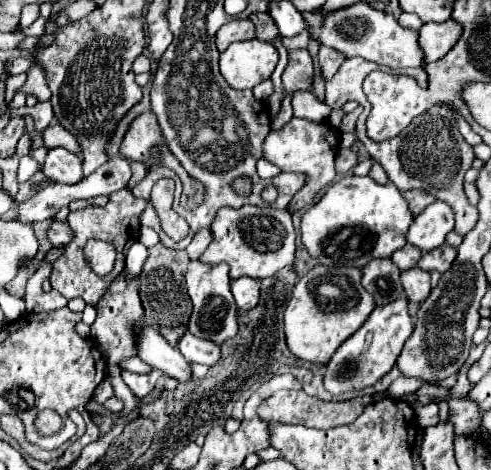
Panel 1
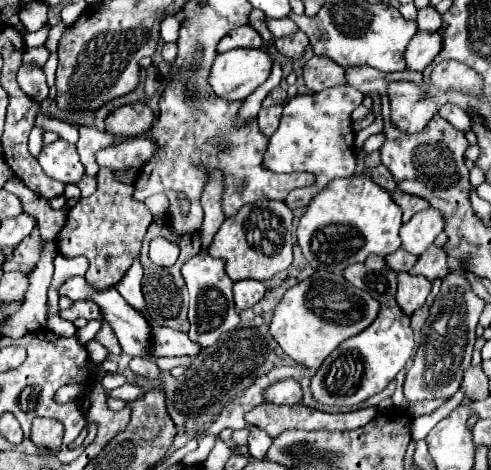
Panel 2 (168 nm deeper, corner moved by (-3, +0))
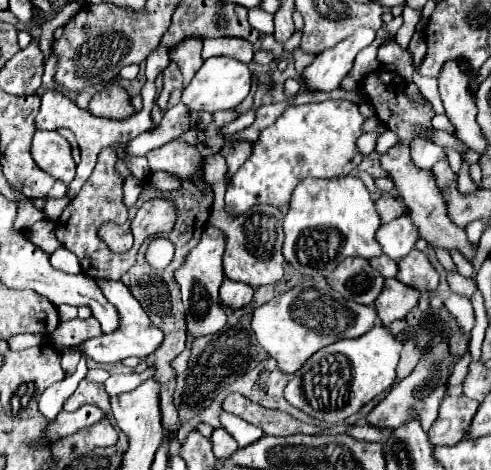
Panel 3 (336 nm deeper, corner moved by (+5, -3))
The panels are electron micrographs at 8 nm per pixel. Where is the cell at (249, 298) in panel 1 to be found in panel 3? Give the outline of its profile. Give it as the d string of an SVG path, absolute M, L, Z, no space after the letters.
M224 279L222 287L220 287L222 305L228 307L228 309L242 309L242 307L246 307L252 301L252 295L254 295L254 289L248 287L246 283L240 283L240 281Z

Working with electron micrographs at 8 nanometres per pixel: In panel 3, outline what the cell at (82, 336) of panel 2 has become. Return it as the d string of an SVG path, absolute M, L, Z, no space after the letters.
M81 353L81 358L76 371L74 371L72 375L64 377L60 383L50 385L50 387L42 393L42 397L40 397L40 409L44 409L44 417L54 419L54 417L62 411L64 401L66 401L66 399L76 391L78 383L86 377L87 372L88 367L86 357Z

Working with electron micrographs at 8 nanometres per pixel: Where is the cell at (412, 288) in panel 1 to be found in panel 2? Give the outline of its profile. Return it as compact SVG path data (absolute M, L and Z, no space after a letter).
M408 272L398 274L396 304L410 316L414 310L424 306L430 294L430 282L424 276L412 276Z

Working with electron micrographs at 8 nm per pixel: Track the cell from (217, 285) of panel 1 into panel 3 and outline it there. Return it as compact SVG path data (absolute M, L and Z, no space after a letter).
M206 227L200 243L188 253L186 261L176 271L176 281L182 289L182 303L186 307L186 329L192 335L192 339L214 335L222 331L226 325L226 313L218 297L218 289L224 281L222 253L224 253L224 237L214 227Z

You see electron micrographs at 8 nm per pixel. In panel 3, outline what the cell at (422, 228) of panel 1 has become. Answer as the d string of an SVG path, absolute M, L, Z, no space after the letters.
M402 215L400 219L382 225L376 233L376 239L382 245L384 253L396 261L414 249L418 237L418 227L412 223L408 215Z

